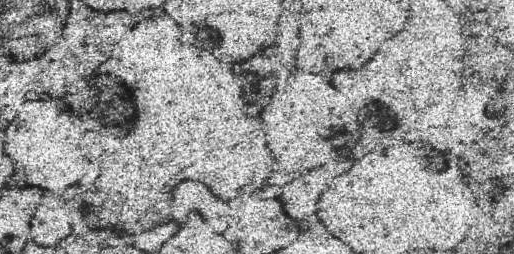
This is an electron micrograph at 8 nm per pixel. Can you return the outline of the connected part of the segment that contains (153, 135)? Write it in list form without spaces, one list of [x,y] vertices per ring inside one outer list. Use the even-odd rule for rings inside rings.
[[[151,17],[141,21],[139,25],[135,25],[131,31],[127,31],[117,49],[113,51],[113,57],[99,67],[97,71],[89,73],[79,89],[77,95],[77,103],[79,103],[79,119],[85,127],[87,133],[93,133],[99,141],[99,145],[105,151],[105,157],[101,161],[101,175],[97,179],[97,183],[93,187],[83,187],[79,183],[69,185],[63,193],[65,197],[65,205],[73,215],[73,235],[75,237],[85,237],[87,231],[91,229],[107,229],[107,231],[115,231],[115,233],[129,233],[129,235],[139,235],[145,231],[153,231],[157,225],[169,223],[173,219],[173,191],[177,187],[177,183],[187,181],[187,179],[195,179],[199,183],[203,183],[205,187],[209,187],[209,191],[225,201],[231,199],[249,199],[251,193],[265,183],[269,171],[273,169],[273,155],[267,147],[265,141],[265,131],[263,131],[263,111],[265,107],[269,107],[269,99],[275,93],[275,75],[273,75],[273,67],[267,59],[263,59],[261,55],[253,55],[247,61],[241,63],[221,63],[213,53],[209,51],[201,51],[201,49],[193,49],[189,45],[179,43],[179,27],[177,23],[173,23],[169,17]]]

